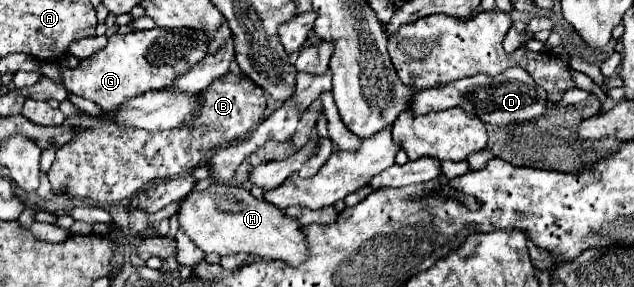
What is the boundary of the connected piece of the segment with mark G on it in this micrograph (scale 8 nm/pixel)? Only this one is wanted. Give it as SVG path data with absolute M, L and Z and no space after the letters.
M154 27L148 31L134 31L134 33L126 33L126 35L116 33L108 39L108 45L104 49L100 49L86 61L80 61L78 67L62 69L62 81L70 93L94 101L104 111L114 111L128 97L136 97L150 89L164 89L168 85L172 85L172 81L178 75L184 75L192 65L196 65L206 55L206 49L208 49L208 45L204 41L204 33L196 33L194 29Z

